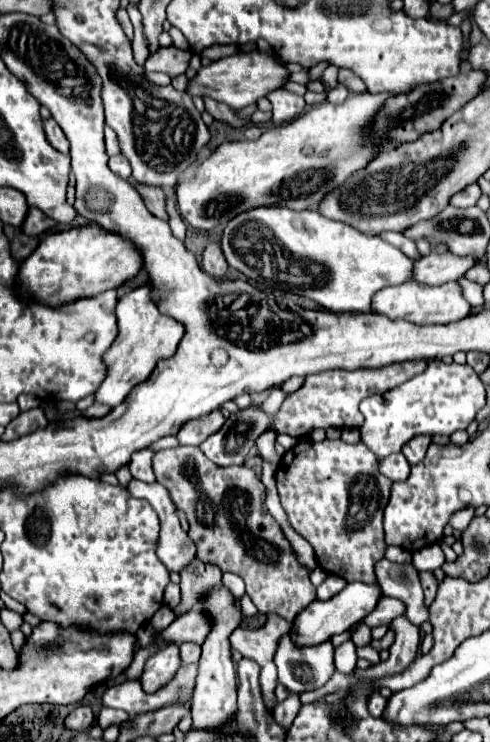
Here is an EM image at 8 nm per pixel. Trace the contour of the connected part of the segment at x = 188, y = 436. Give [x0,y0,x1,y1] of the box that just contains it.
[176,411,224,445]

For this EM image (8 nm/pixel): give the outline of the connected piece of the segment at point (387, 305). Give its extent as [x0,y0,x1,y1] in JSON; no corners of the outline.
[370,281,470,325]

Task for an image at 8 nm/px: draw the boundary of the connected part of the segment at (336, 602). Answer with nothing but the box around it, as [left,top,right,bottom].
[290,583,382,647]

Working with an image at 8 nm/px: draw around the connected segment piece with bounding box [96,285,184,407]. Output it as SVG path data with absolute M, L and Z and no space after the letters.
M140 285L132 289L128 295L124 295L116 305L116 317L120 333L112 343L110 351L106 351L110 375L106 375L102 387L96 391L96 401L110 407L122 403L136 385L144 383L152 375L160 359L172 357L180 339L184 337L184 325L158 311L158 305L152 297L152 285Z

